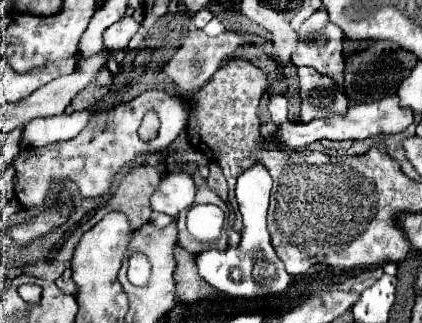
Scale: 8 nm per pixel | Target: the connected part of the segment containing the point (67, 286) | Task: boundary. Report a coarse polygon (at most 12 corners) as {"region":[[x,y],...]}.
{"region":[[72,272],[64,274],[56,280],[62,292],[74,294],[76,284],[72,280]]}

